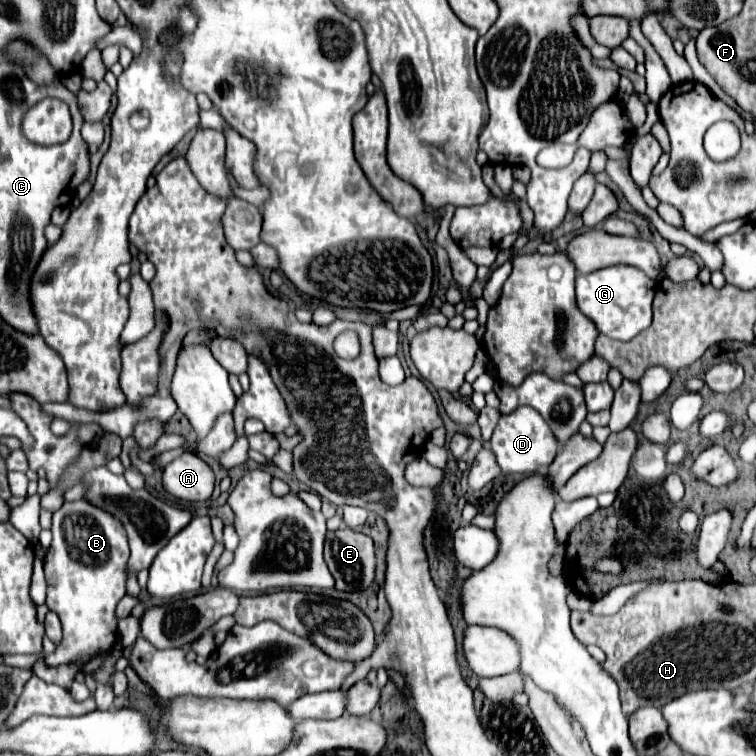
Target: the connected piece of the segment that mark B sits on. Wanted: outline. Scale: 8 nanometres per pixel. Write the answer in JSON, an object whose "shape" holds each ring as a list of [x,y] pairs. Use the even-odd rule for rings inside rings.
{"shape":[[[88,500],[64,502],[60,510],[52,514],[52,544],[48,548],[44,560],[44,574],[48,582],[48,598],[46,604],[52,612],[60,616],[64,638],[56,646],[56,652],[46,658],[48,664],[70,664],[84,656],[96,656],[110,652],[118,640],[118,620],[116,620],[116,606],[126,594],[126,564],[130,558],[130,548],[126,540],[124,526],[106,510],[90,504]]]}

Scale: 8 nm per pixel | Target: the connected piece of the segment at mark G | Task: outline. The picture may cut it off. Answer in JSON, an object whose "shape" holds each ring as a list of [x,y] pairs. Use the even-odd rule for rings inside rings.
{"shape":[[[618,264],[596,270],[592,274],[576,276],[576,300],[578,308],[596,324],[596,328],[612,340],[632,340],[646,330],[652,322],[652,302],[657,285],[642,270]]]}

